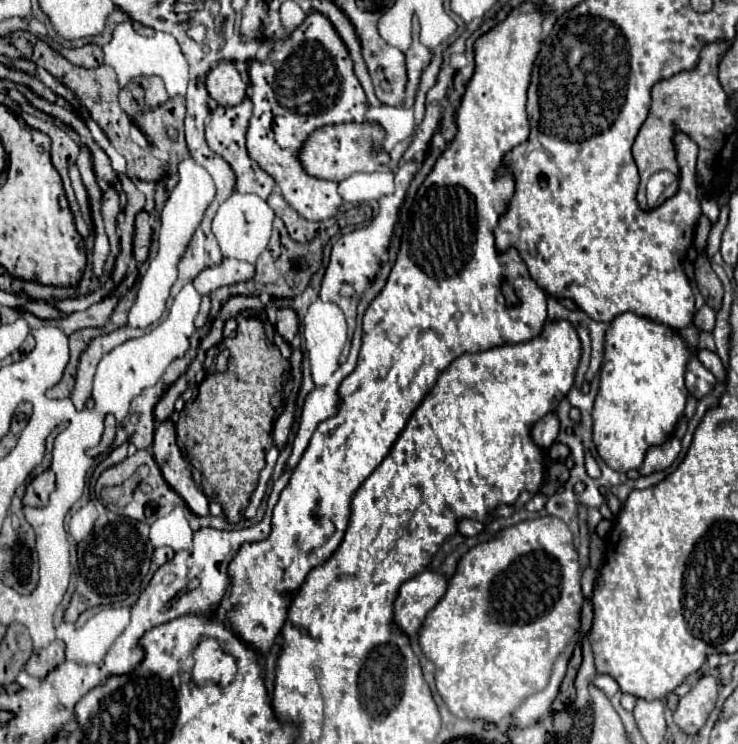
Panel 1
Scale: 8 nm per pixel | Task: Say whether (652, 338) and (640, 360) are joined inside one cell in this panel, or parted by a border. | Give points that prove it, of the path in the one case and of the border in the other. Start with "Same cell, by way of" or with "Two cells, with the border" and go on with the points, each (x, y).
Same cell, by way of (643, 349)

